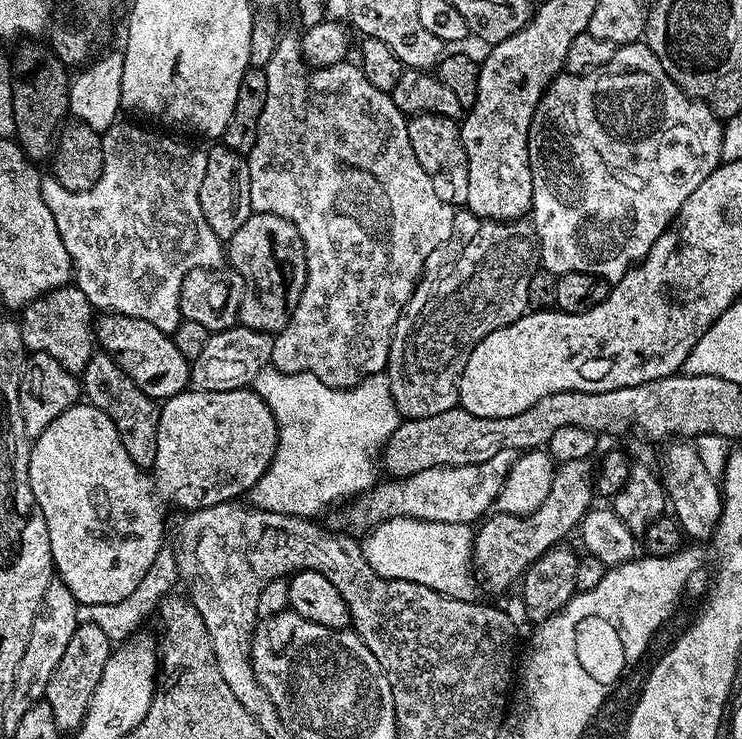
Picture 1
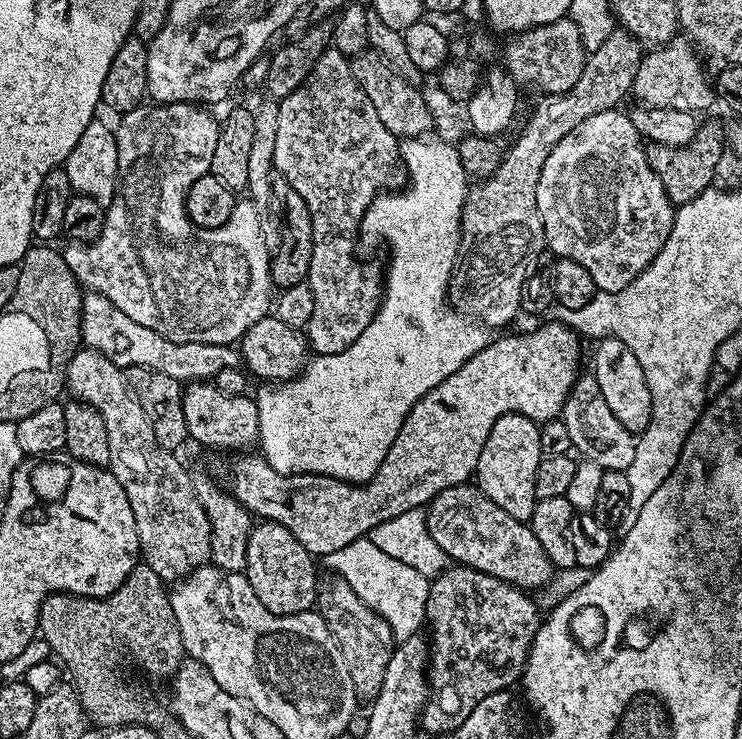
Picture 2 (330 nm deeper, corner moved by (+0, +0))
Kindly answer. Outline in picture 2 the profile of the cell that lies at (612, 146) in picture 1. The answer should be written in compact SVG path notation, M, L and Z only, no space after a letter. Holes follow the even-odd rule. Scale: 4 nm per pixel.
M610 108L603 112L595 112L593 116L585 118L577 128L570 130L570 134L566 134L566 138L559 140L548 151L548 157L542 166L540 177L538 178L538 194L536 195L536 205L538 206L540 221L544 227L544 242L547 251L549 253L552 251L553 257L564 257L578 262L579 265L584 266L590 272L590 277L596 283L597 289L612 292L630 286L630 282L634 282L634 278L638 278L642 274L642 270L654 259L658 254L658 250L662 250L662 246L672 229L672 218L674 215L674 205L668 199L660 176L651 168L650 162L647 161L646 144L642 139L637 121L632 121L626 113L620 111L616 108Z

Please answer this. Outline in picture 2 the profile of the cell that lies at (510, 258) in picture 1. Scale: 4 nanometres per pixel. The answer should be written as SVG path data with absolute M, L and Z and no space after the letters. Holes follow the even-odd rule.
M587 76L578 78L580 96L571 92L541 95L524 133L513 142L512 149L504 152L504 160L495 174L481 179L477 188L475 185L468 189L460 215L460 251L448 282L448 300L455 311L475 318L489 329L510 323L516 312L521 311L520 295L530 274L528 267L546 248L536 205L540 171L548 151L559 140L566 138L588 116L604 111L598 98L584 92L592 83Z

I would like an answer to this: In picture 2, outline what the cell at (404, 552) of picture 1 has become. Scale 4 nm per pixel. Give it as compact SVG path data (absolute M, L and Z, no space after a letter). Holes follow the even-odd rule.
M361 538L350 542L342 550L334 553L335 559L340 560L336 564L338 576L345 579L350 584L356 595L387 621L388 624L396 624L396 629L392 631L393 637L397 641L411 641L415 632L419 630L420 623L423 625L426 620L428 610L428 586L429 577L423 576L414 567L404 565L403 562L396 558L384 554L382 550L374 546L369 538Z

